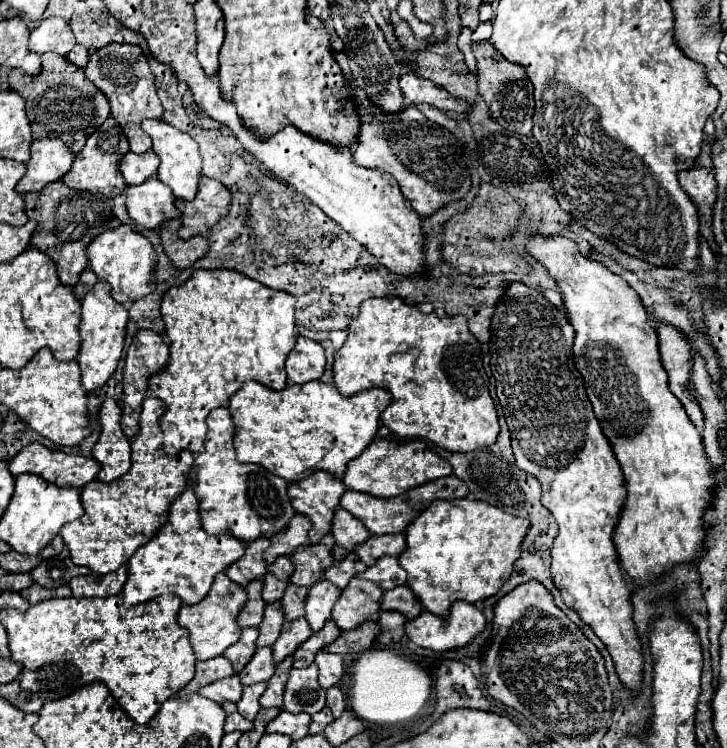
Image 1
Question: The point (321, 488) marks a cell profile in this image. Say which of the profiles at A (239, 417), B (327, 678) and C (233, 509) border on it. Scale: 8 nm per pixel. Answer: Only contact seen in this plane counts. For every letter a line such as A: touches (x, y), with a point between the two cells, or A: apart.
A: touches (315, 472)
B: apart
C: touches (289, 499)

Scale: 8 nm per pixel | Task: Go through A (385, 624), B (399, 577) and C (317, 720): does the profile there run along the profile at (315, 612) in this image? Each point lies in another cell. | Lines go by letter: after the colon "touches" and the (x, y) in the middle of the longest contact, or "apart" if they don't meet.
A: apart
B: apart
C: apart

